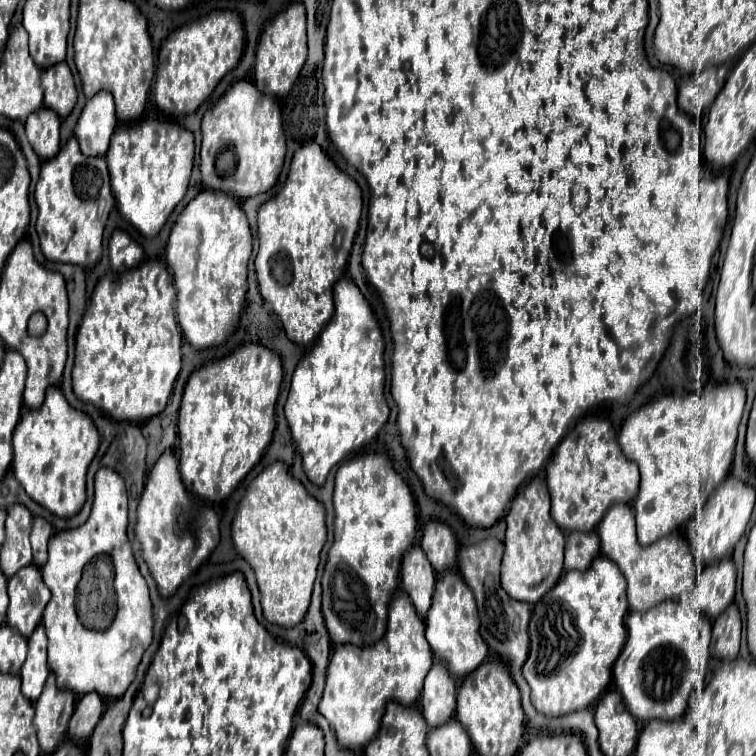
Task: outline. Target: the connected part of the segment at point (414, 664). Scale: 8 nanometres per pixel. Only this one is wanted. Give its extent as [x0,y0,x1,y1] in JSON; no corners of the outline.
[319,593,433,749]

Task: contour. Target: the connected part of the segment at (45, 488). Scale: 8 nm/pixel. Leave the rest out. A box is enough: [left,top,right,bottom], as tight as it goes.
[11,387,99,519]

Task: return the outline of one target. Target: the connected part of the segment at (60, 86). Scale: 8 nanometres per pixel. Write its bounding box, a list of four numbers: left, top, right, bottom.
[41,63,77,119]

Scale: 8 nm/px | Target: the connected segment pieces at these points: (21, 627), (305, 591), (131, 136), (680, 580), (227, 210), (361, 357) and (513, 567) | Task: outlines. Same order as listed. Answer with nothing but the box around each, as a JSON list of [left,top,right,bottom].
[[7,565,49,639],[231,461,327,627],[105,119,193,237],[597,505,699,611],[165,189,253,351],[285,277,389,485],[501,479,565,603]]

